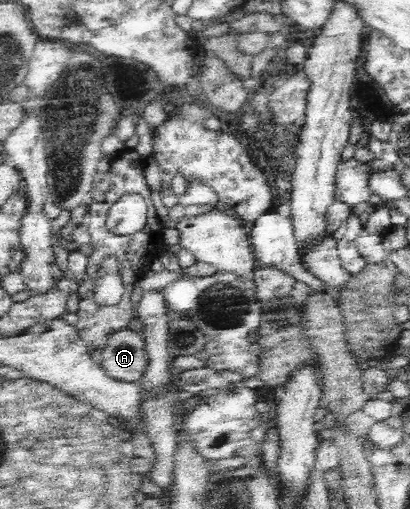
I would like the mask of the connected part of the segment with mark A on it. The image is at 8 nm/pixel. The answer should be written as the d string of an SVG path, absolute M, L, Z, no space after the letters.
M127 327L107 336L101 369L116 381L139 383L148 366L145 333L137 333Z

